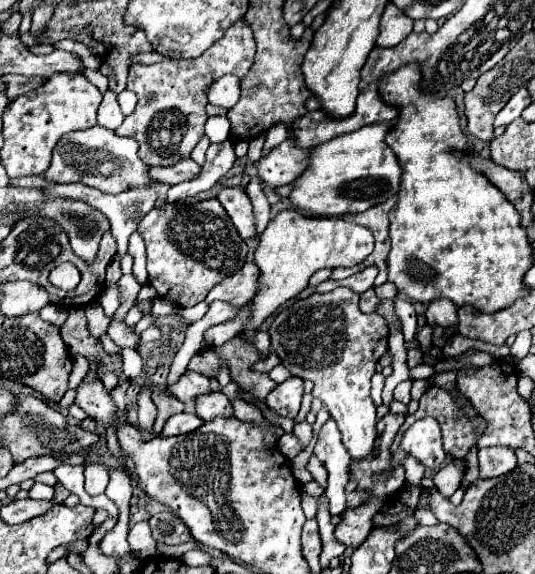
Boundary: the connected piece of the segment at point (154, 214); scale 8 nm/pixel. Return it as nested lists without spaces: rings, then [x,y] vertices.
[[[215,199],[195,203],[165,203],[153,207],[141,221],[137,231],[143,235],[147,247],[149,285],[161,299],[177,307],[193,307],[207,297],[207,293],[231,273],[237,273],[247,257],[247,245],[231,225],[227,211]]]

